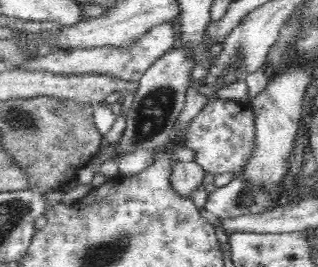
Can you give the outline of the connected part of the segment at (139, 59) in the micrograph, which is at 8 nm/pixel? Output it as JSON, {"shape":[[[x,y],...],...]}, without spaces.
{"shape":[[[163,22],[133,39],[127,47],[91,47],[91,49],[67,49],[52,50],[45,57],[39,57],[29,64],[21,65],[17,68],[29,70],[47,70],[56,74],[75,75],[75,74],[109,74],[110,76],[121,78],[129,81],[137,81],[143,77],[143,74],[165,53],[178,46],[177,28],[172,22]]]}

